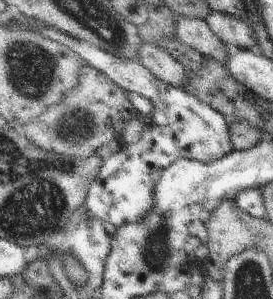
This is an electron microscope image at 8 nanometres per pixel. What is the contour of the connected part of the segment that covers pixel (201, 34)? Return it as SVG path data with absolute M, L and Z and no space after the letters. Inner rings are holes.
M180 16L178 35L186 45L227 66L232 48L213 30L209 21Z

